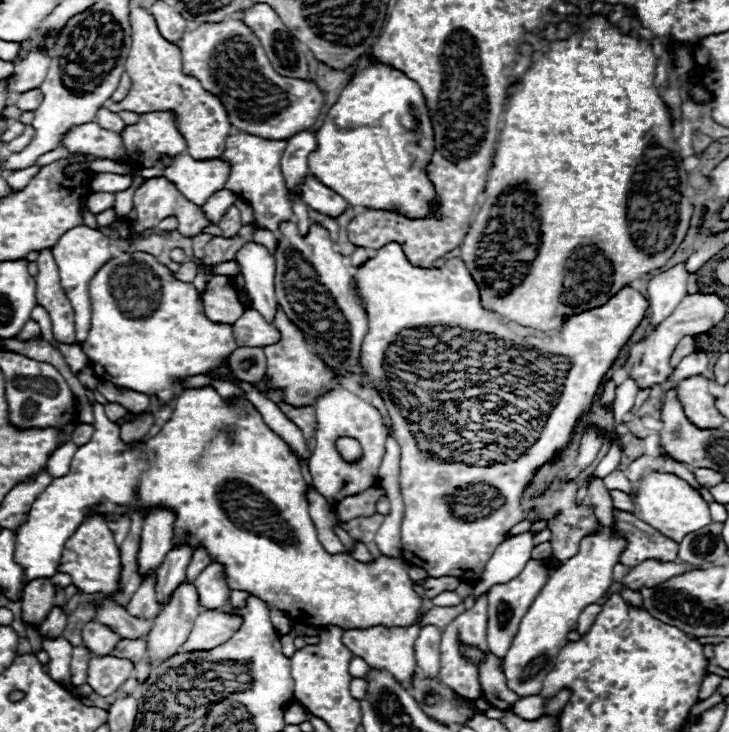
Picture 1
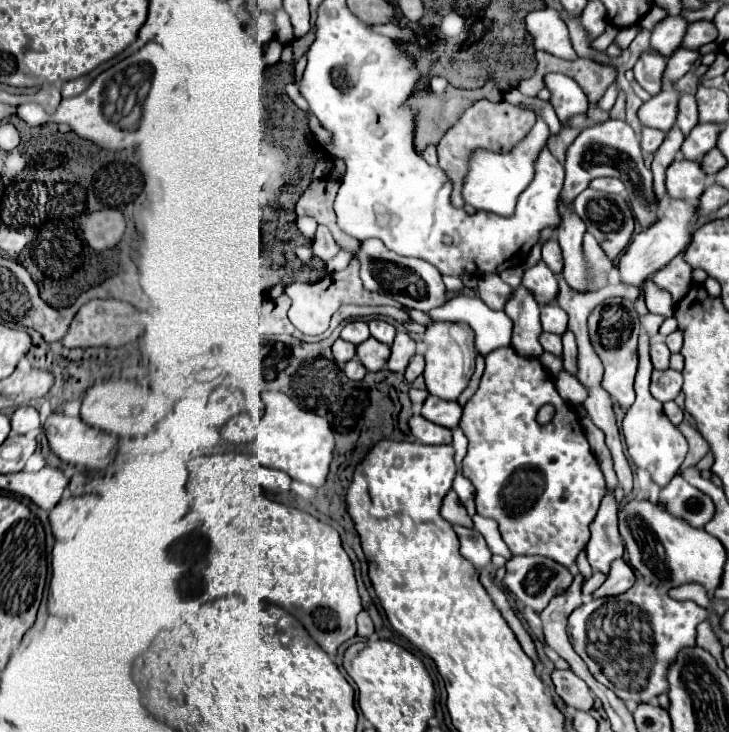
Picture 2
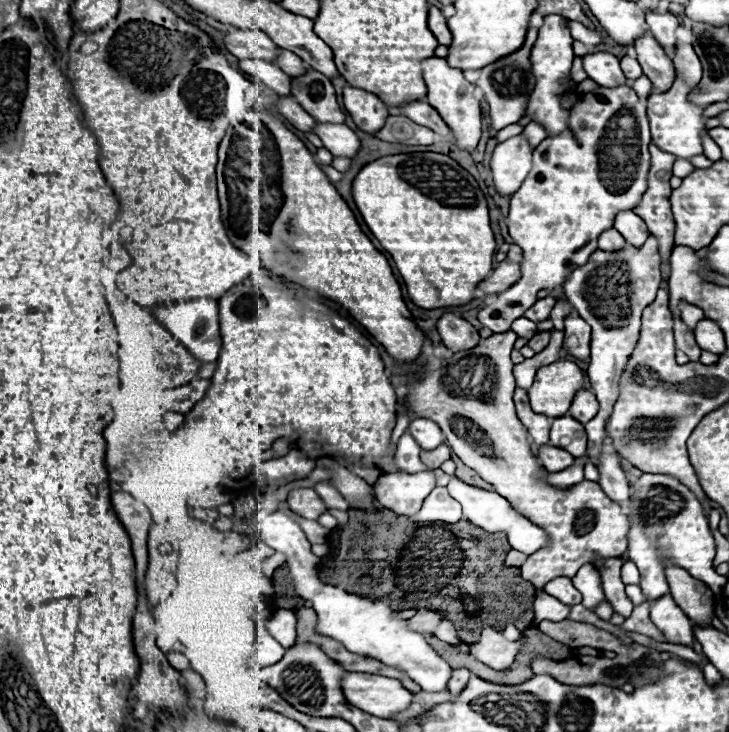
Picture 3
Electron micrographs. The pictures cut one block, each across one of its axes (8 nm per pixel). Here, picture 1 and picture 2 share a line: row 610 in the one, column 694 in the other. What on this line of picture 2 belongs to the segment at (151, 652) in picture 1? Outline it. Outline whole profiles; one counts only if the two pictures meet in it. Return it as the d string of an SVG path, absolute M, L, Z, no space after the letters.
M676 160L666 172L666 190L672 198L698 202L706 188L706 174L698 160Z

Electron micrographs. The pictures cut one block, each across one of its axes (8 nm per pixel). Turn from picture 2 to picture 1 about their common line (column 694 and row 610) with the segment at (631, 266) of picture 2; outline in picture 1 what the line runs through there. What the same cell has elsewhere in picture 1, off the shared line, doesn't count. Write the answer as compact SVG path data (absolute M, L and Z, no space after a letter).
M204 610L196 620L194 628L184 644L182 652L194 650L212 650L218 644L224 644L240 626L238 616L230 616L220 610Z

